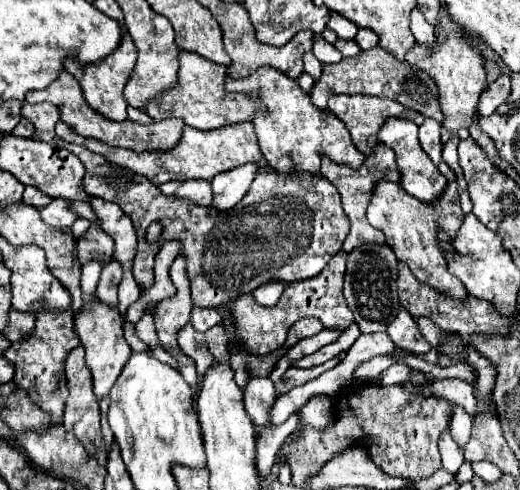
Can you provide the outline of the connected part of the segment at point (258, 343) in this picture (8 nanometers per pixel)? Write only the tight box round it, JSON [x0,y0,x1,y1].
[229,251,353,355]

